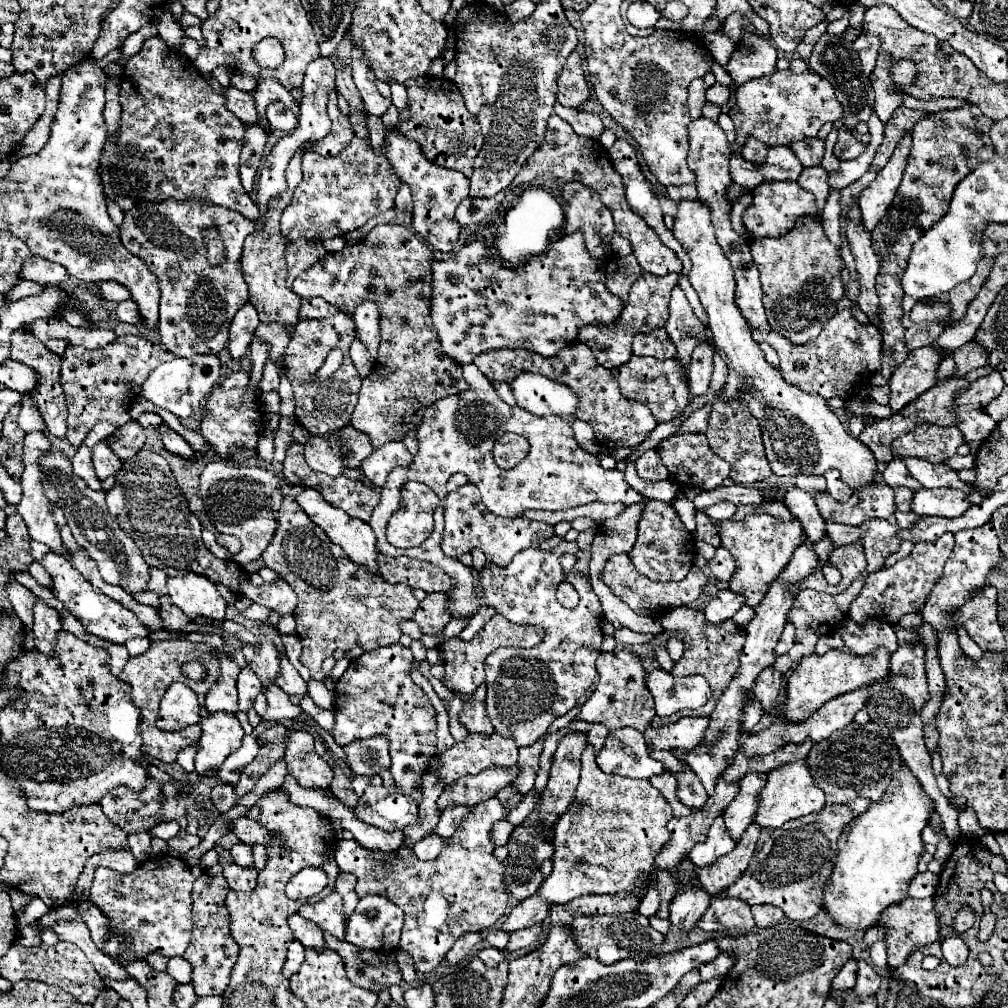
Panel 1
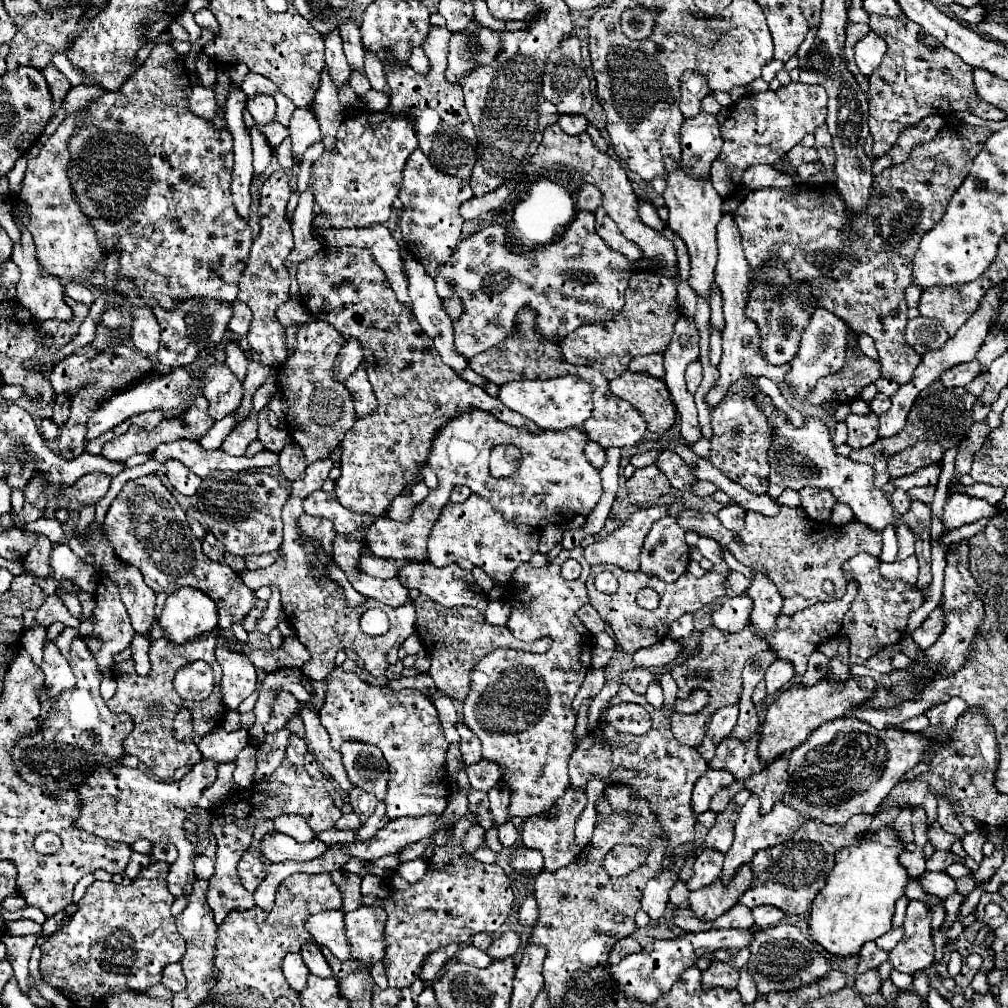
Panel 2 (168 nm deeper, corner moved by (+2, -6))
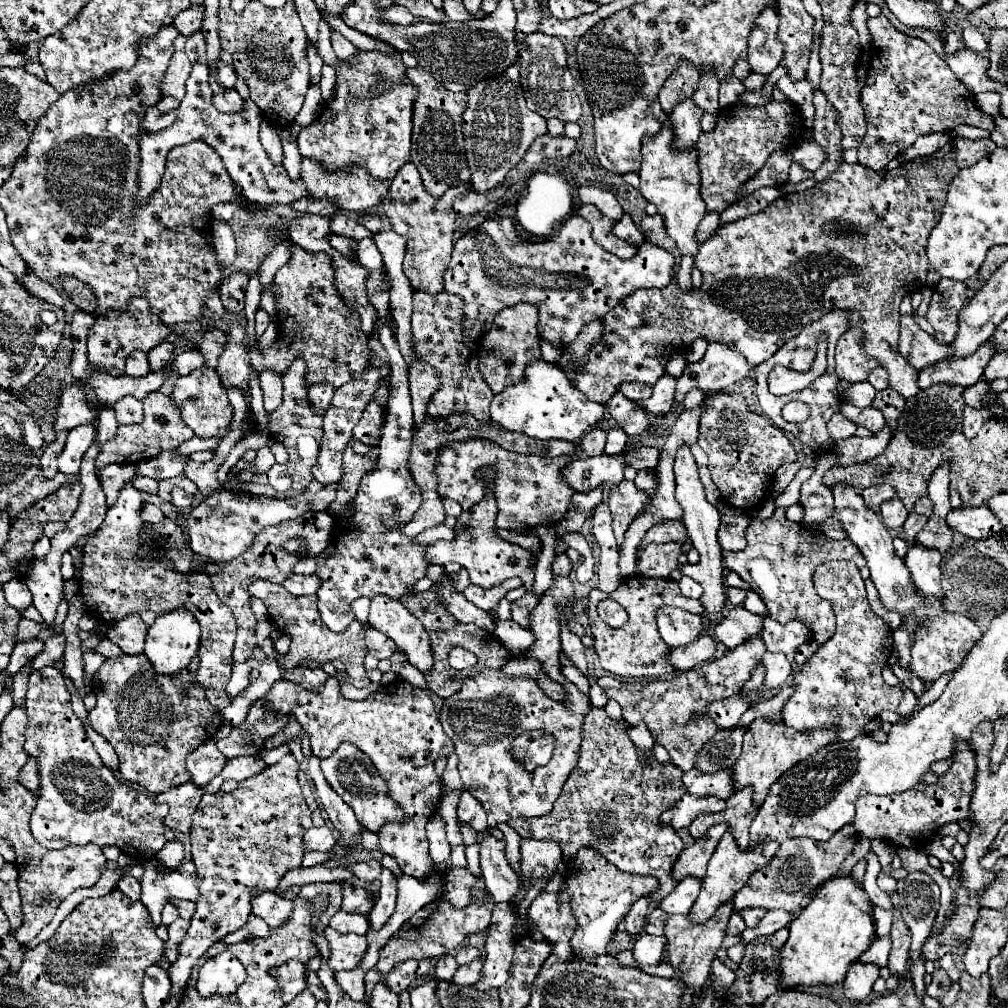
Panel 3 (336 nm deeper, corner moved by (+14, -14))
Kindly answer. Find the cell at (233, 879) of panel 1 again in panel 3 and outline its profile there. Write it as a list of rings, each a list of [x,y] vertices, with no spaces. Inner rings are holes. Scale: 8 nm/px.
[[[286,754],[278,764],[266,768],[262,774],[244,780],[238,790],[234,792],[216,792],[216,794],[204,794],[196,812],[192,814],[192,830],[190,830],[190,842],[192,842],[192,860],[198,870],[198,888],[200,888],[200,900],[196,904],[196,914],[192,916],[192,924],[180,944],[178,960],[168,968],[168,978],[172,982],[170,998],[182,998],[186,990],[186,982],[190,978],[194,962],[222,936],[242,928],[248,922],[248,916],[252,914],[250,904],[252,900],[266,892],[276,890],[280,878],[288,872],[300,866],[302,856],[306,852],[302,844],[302,834],[306,828],[312,826],[310,810],[304,802],[302,790],[296,780],[298,774],[298,762],[292,754]]]

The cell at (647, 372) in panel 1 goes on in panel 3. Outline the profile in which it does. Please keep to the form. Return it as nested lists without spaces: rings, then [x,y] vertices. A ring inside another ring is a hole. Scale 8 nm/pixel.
[[[616,392],[610,402],[606,404],[610,416],[616,420],[616,424],[628,434],[628,436],[642,436],[650,432],[648,414],[642,412],[632,400],[624,398],[622,392]]]

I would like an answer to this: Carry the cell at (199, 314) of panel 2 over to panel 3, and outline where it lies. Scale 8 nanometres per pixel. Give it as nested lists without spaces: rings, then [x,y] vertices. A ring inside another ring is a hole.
[[[160,342],[154,350],[148,352],[148,362],[150,362],[150,370],[152,372],[158,372],[162,368],[168,366],[168,362],[172,360],[172,352],[174,352],[174,346],[170,342]]]

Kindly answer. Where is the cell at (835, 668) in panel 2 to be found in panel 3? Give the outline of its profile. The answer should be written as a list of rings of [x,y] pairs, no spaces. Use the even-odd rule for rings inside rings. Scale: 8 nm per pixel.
[[[824,562],[812,576],[816,592],[832,604],[836,614],[836,630],[794,674],[794,692],[782,708],[782,722],[798,732],[814,728],[840,728],[838,740],[846,742],[864,734],[864,726],[878,718],[882,710],[892,710],[908,716],[916,706],[916,696],[900,686],[888,686],[882,680],[882,670],[888,664],[892,650],[890,628],[878,620],[868,606],[864,580],[852,562]]]

